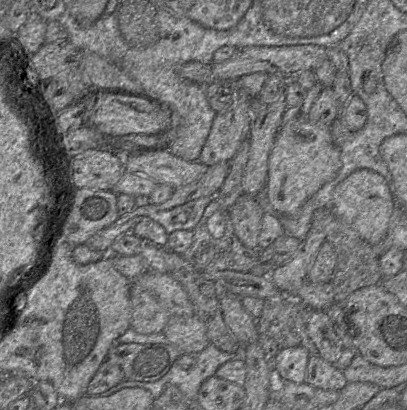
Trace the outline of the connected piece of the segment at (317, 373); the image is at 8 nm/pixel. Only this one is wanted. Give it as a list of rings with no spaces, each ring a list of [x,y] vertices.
[[[310,355],[304,382],[319,389],[340,391],[347,380],[334,364],[326,362],[318,355]]]

